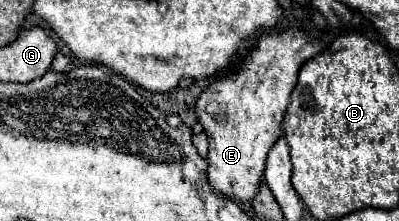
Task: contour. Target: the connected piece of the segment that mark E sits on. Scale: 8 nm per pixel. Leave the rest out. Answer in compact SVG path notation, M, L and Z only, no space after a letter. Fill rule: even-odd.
M298 30L262 35L236 75L216 79L202 91L196 101L196 115L208 135L208 183L216 193L240 205L252 203L264 177L266 155L282 135L280 123L298 71L306 59L316 57L324 47L326 41L310 39Z

